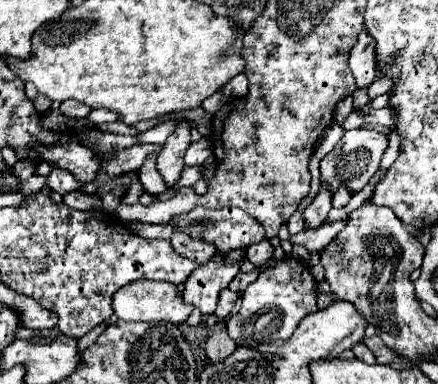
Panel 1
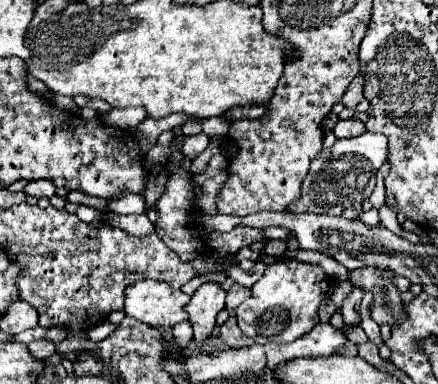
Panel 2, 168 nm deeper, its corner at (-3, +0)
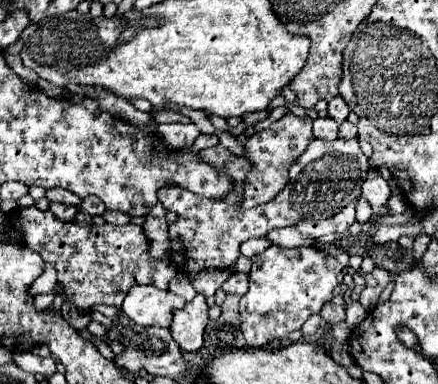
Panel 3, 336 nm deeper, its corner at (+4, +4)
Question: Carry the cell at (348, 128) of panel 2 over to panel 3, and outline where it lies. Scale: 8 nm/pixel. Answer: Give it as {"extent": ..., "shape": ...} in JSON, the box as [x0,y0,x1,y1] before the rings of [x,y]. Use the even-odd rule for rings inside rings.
{"extent":[313,117,339,139],"shape":[[[319,117],[313,121],[313,133],[319,139],[337,139],[339,137],[339,123],[331,117]]]}

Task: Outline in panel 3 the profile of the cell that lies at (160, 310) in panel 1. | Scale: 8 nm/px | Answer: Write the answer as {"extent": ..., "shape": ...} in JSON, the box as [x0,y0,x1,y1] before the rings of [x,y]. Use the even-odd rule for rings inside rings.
{"extent":[121,287,185,327],"shape":[[[131,287],[125,297],[121,311],[141,327],[169,327],[173,321],[173,311],[183,307],[185,299],[179,299],[171,291],[161,291],[157,287]]]}

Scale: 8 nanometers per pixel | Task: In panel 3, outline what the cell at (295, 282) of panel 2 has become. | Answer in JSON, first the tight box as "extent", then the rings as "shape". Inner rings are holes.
{"extent":[239,245,341,349],"shape":[[[271,245],[259,253],[249,273],[249,291],[239,303],[241,331],[247,347],[257,349],[273,339],[287,339],[289,333],[301,329],[313,313],[319,313],[321,307],[331,301],[341,269],[335,257],[323,255],[311,247],[283,249]]]}

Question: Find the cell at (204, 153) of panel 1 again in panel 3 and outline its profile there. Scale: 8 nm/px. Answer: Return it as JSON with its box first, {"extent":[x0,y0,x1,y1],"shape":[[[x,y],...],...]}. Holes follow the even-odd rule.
{"extent":[157,123,201,149],"shape":[[[173,123],[173,125],[159,125],[157,129],[161,141],[169,147],[169,149],[183,149],[195,143],[195,139],[201,135],[199,129],[189,123],[189,125],[181,125],[181,123]]]}

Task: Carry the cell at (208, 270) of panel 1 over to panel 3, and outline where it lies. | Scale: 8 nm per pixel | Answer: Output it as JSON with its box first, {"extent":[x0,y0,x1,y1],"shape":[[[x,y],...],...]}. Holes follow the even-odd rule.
{"extent":[169,293,209,351],"shape":[[[197,293],[191,303],[187,303],[181,311],[175,311],[169,331],[183,351],[197,351],[203,345],[203,331],[209,321],[207,309],[209,305],[205,295]]]}

